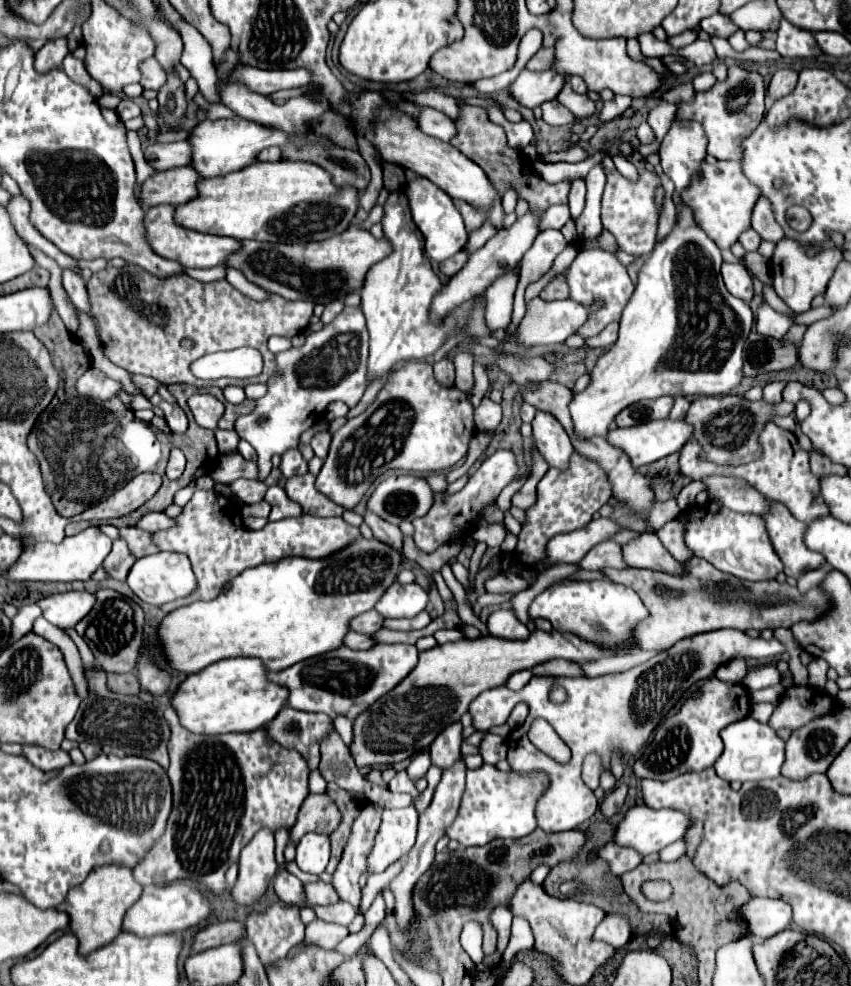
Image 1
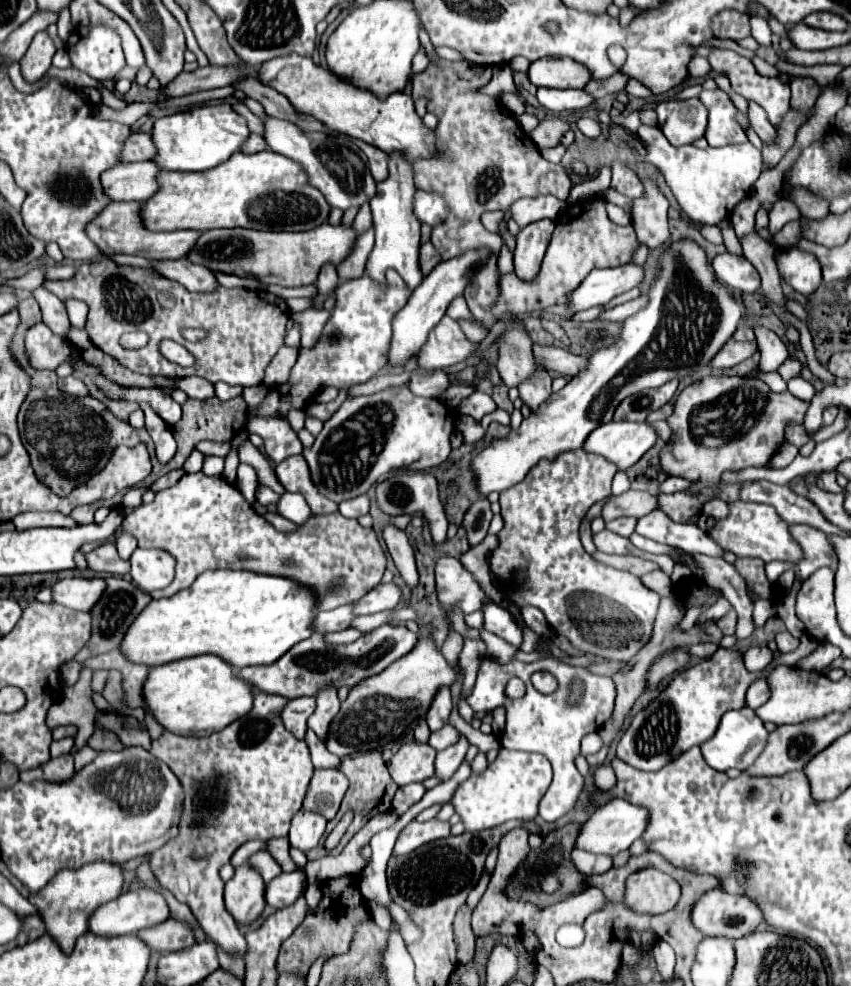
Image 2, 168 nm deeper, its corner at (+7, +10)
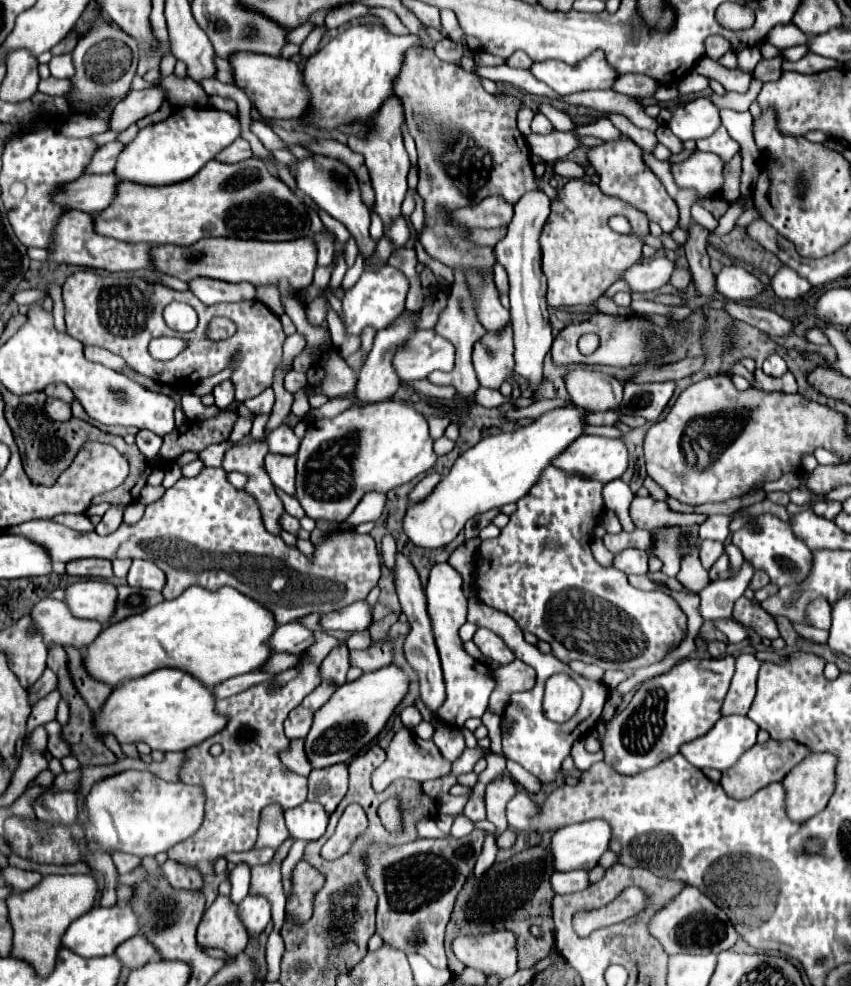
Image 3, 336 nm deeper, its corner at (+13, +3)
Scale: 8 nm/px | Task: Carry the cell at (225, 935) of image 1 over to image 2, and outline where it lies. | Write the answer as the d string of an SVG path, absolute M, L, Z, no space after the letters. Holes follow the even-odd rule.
M168 918L162 924L156 924L152 928L140 930L140 932L136 932L136 936L142 938L142 942L146 942L146 946L152 948L152 952L162 952L162 954L190 948L194 944L194 936L192 936L188 924L176 922L172 918Z

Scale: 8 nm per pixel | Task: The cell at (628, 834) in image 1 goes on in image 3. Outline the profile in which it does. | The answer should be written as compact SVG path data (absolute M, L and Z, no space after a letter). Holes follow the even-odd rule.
M592 819L558 829L552 837L550 849L554 855L554 867L566 869L592 869L600 857L608 851L612 839L612 827L604 819Z

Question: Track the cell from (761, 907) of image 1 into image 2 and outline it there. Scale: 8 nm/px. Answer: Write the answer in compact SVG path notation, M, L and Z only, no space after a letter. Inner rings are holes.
M722 888L702 894L694 904L690 918L704 936L720 938L742 938L754 932L764 920L762 912L750 898L728 894Z

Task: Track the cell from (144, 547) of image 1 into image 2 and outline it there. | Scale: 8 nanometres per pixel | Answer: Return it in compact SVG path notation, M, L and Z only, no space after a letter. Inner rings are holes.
M118 528L118 544L116 544L116 548L118 548L118 554L120 554L120 558L124 558L124 560L128 560L130 556L132 556L132 552L136 550L136 538L134 536L130 536L130 534L124 534L120 528Z

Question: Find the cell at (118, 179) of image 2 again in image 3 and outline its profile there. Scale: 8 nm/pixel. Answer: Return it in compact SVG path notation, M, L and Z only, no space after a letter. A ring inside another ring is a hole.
M116 173L84 175L80 181L72 181L72 185L64 189L64 201L68 201L70 209L100 213L116 199L120 181L122 179L118 179Z

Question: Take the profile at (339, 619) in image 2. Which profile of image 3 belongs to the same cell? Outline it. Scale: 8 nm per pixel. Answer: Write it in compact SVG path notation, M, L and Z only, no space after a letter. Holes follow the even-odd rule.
M298 621L278 625L276 635L272 635L272 645L276 645L276 651L300 653L300 651L306 651L312 643L314 643L314 633Z

